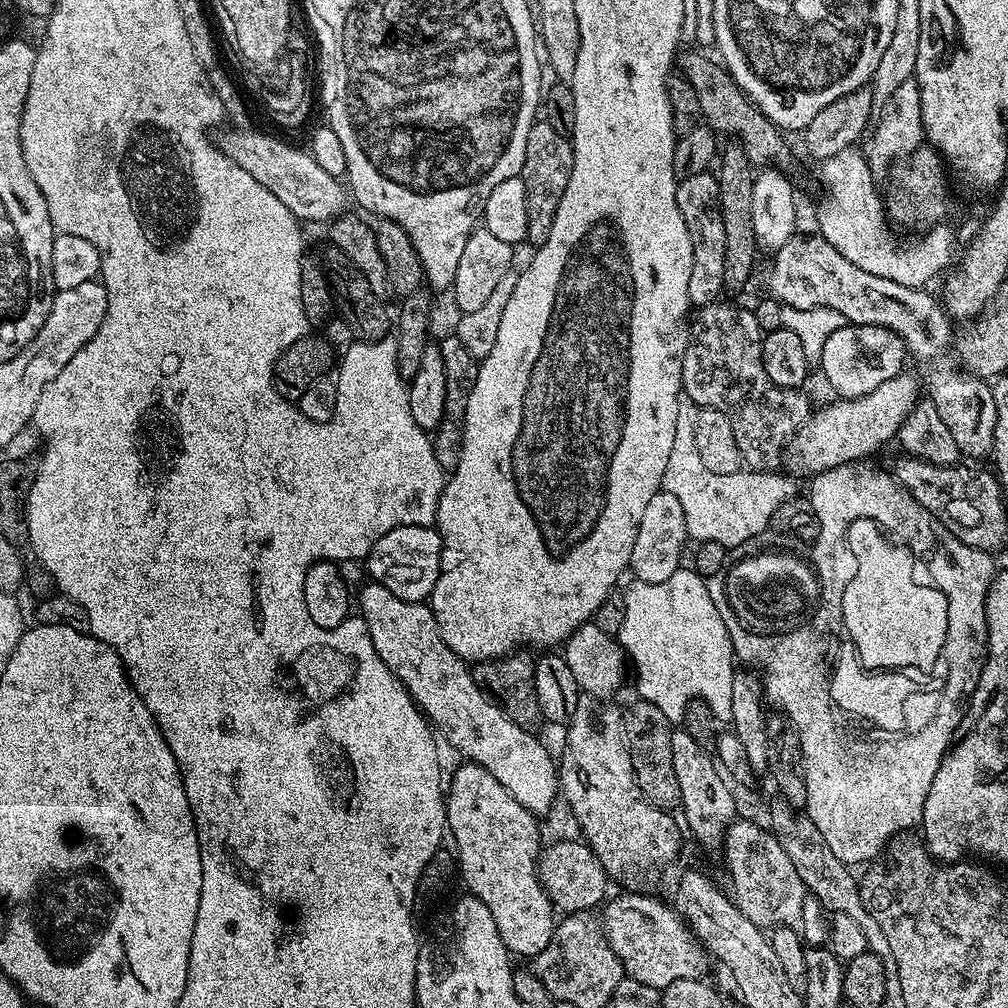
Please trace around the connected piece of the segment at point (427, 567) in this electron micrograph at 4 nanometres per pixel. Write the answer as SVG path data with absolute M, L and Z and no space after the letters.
M398 526L390 530L390 534L382 534L382 538L374 542L370 554L366 557L368 572L372 575L369 577L375 583L386 586L386 590L390 590L390 594L398 598L417 602L427 601L440 573L443 549L444 543L435 527Z

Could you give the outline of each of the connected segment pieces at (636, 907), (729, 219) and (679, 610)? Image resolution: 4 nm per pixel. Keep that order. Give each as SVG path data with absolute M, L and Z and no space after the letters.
M636 890L625 891L628 892L625 896L613 895L602 908L604 936L610 950L618 954L625 977L642 982L642 986L661 990L670 986L670 982L682 978L701 979L708 968L709 957L692 929L684 923L671 903L664 901L663 904L652 896L632 891Z
M728 142L719 149L718 190L720 191L720 213L722 227L726 230L726 270L724 271L724 287L744 288L752 271L756 268L756 252L758 245L754 234L754 166L748 160L746 150L742 150L739 142Z
M684 566L680 571L670 574L666 582L632 582L623 597L626 602L626 622L622 622L618 641L631 667L636 667L635 695L658 706L658 710L666 714L668 723L673 726L683 725L686 710L693 702L708 704L717 722L731 721L730 705L734 695L734 681L732 664L729 663L730 634L726 630L726 624L722 622L720 610L710 598L705 577L699 576L691 567Z

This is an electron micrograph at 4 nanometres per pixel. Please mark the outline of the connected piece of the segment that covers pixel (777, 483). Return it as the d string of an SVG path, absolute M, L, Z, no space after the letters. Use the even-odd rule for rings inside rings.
M681 395L678 402L678 426L674 426L674 446L670 449L670 459L666 462L663 491L674 494L682 506L682 514L686 514L686 530L693 541L705 540L708 536L720 536L720 520L726 520L726 508L740 508L746 516L740 520L765 520L766 514L774 514L782 502L793 500L798 494L797 481L791 475L773 470L757 472L741 470L734 474L714 474L714 470L706 470L702 458L698 455L698 446L694 446L694 426L698 424L700 408L688 396ZM762 496L764 504L758 506L758 498Z

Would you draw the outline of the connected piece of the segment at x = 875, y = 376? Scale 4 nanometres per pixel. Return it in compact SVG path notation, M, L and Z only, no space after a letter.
M845 323L843 328L834 330L822 346L818 367L824 371L824 380L836 391L837 397L853 400L878 390L882 382L901 375L905 371L904 359L909 359L908 348L889 328Z

